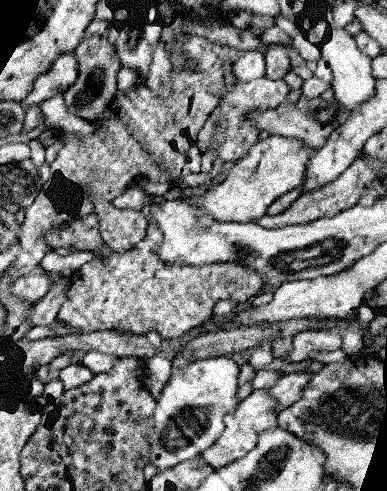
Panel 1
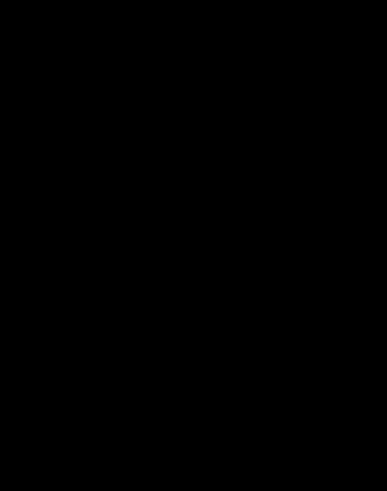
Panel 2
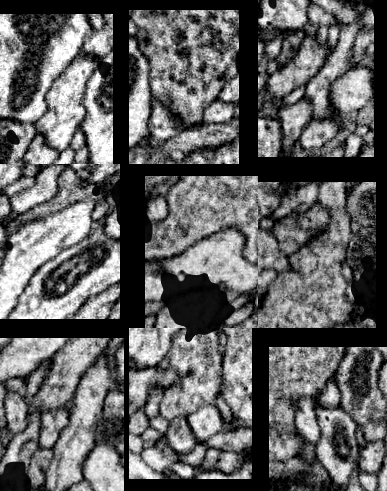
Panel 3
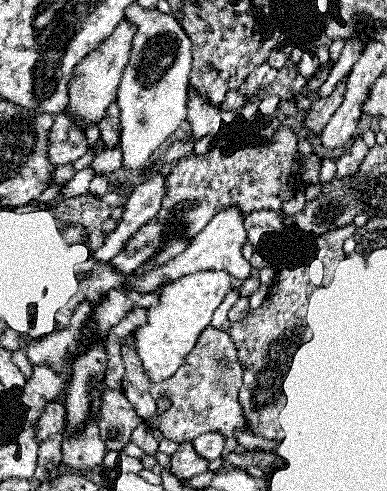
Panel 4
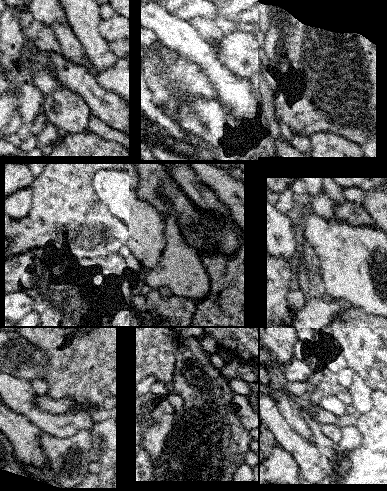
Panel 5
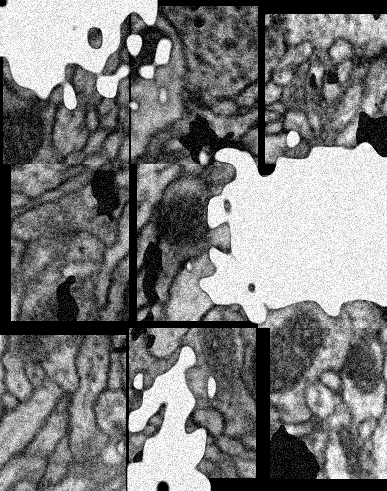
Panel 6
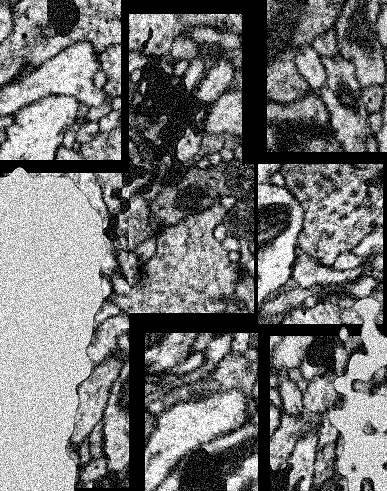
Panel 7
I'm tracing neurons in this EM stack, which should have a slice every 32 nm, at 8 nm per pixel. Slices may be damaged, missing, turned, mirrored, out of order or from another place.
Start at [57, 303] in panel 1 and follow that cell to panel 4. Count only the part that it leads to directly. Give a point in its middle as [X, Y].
[322, 111]

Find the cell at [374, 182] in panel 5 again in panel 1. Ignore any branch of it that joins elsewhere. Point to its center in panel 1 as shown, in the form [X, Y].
[289, 386]

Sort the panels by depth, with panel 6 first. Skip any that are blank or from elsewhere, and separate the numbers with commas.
6, 5, 4, 7, 3, 1

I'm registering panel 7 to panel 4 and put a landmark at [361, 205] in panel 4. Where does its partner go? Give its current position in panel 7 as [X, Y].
[225, 189]

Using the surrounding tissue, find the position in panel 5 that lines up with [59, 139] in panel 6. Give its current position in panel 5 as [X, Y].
[329, 141]

